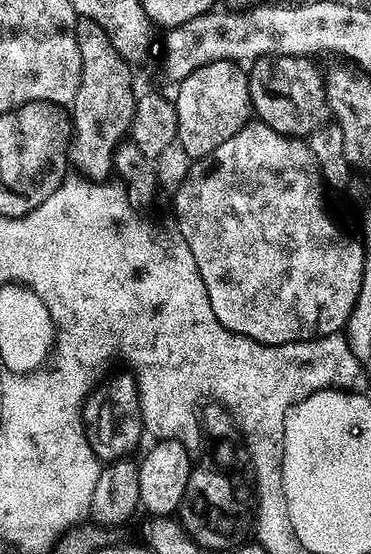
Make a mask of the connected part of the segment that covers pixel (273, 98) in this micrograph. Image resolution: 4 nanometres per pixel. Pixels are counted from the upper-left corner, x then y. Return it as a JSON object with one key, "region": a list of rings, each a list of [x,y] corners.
{"region":[[[267,55],[257,57],[251,62],[247,70],[250,99],[252,100],[253,114],[274,131],[285,133],[288,137],[307,138],[308,134],[320,128],[329,120],[330,110],[326,96],[326,81],[316,70],[311,56],[283,57],[281,55]]]}

